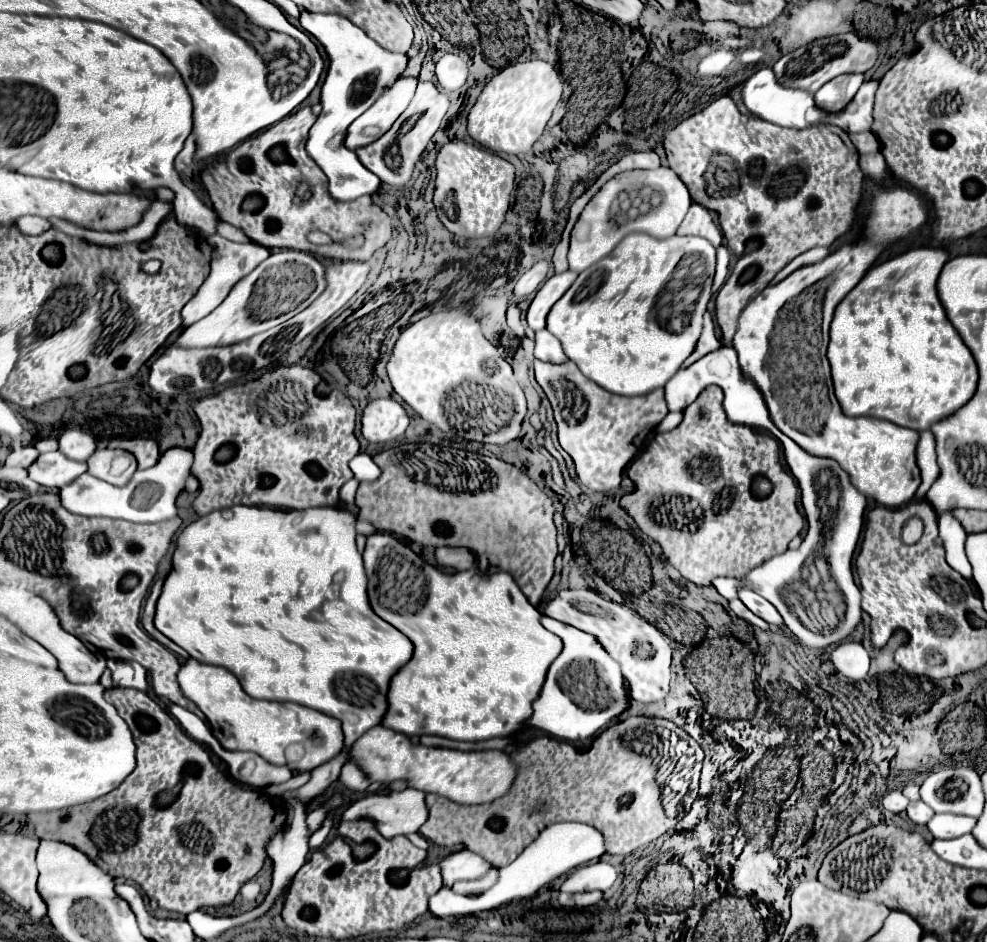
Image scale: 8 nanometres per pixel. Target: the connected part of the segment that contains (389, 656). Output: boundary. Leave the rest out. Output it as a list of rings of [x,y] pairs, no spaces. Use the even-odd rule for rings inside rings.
[[[232,507],[232,519],[224,519],[222,511],[212,511],[210,515],[204,515],[190,523],[178,537],[178,547],[172,557],[172,571],[164,581],[162,595],[156,605],[156,617],[154,625],[160,625],[160,629],[170,631],[170,641],[174,641],[178,647],[182,647],[192,659],[206,663],[206,665],[218,665],[232,671],[244,691],[254,699],[270,699],[270,701],[292,701],[298,705],[306,705],[310,709],[322,711],[326,715],[332,715],[342,721],[342,729],[346,733],[344,747],[352,747],[352,743],[366,733],[368,729],[376,727],[384,713],[386,713],[386,691],[390,677],[412,657],[412,643],[406,635],[402,635],[398,629],[394,629],[390,623],[382,621],[372,607],[368,605],[366,595],[366,573],[362,565],[362,553],[356,549],[356,517],[348,509],[340,507],[316,507],[316,509],[304,509],[304,511],[282,511],[282,509],[268,509],[268,507]]]

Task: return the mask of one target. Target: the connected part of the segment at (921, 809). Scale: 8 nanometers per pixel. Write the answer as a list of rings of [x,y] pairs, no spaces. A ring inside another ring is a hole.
[[[922,801],[910,803],[908,809],[906,809],[906,813],[908,813],[908,817],[910,817],[914,823],[918,823],[918,825],[926,825],[926,823],[930,821],[930,817],[934,815],[934,811],[932,811],[926,803],[922,803]]]

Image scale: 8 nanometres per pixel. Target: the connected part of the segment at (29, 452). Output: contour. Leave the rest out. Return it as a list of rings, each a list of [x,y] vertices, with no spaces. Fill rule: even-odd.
[[[18,447],[14,449],[8,459],[6,459],[6,465],[16,465],[16,467],[28,467],[30,463],[34,463],[38,457],[38,451],[34,447]]]

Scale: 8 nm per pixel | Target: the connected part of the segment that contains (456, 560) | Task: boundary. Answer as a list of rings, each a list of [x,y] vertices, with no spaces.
[[[440,547],[440,549],[436,549],[436,561],[444,567],[452,567],[456,571],[466,571],[474,565],[476,557],[466,547]]]

